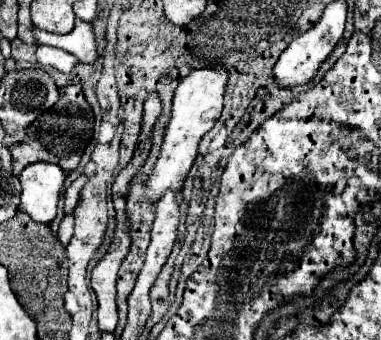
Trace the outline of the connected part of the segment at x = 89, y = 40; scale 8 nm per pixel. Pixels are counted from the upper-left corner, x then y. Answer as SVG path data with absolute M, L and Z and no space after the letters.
M78 19L76 27L66 35L56 35L56 33L40 31L40 29L34 29L34 35L40 45L60 47L60 49L76 55L80 59L80 63L96 63L98 53L96 53L96 37L94 37L92 23Z

